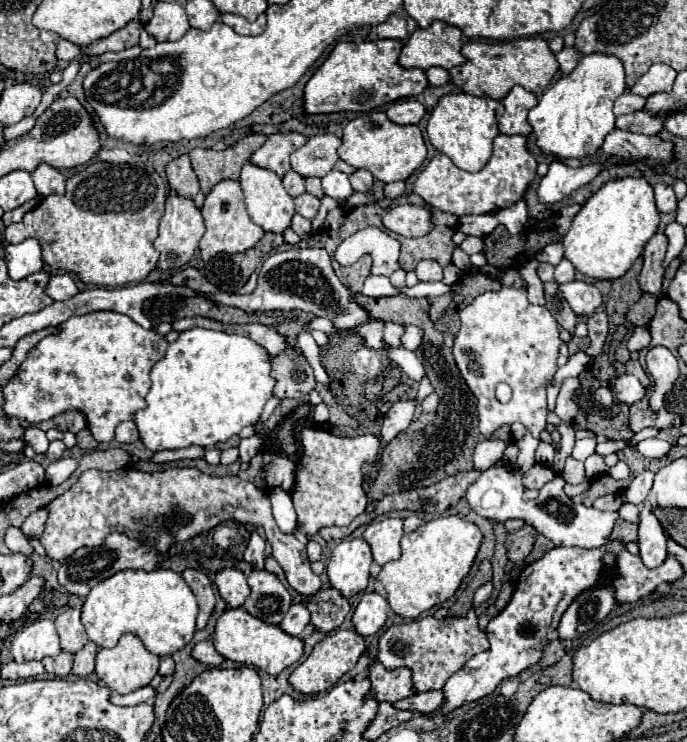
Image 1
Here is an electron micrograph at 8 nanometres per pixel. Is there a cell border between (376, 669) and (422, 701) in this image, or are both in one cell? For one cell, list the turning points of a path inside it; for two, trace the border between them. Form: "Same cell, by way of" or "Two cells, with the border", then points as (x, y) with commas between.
Two cells, with the border (394, 705), (396, 702), (398, 702), (398, 700), (408, 698), (408, 696), (411, 696), (415, 693)

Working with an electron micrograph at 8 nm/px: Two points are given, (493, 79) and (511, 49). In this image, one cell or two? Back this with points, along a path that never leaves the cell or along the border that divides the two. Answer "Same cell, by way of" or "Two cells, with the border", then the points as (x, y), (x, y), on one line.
Same cell, by way of (496, 79), (501, 70)

